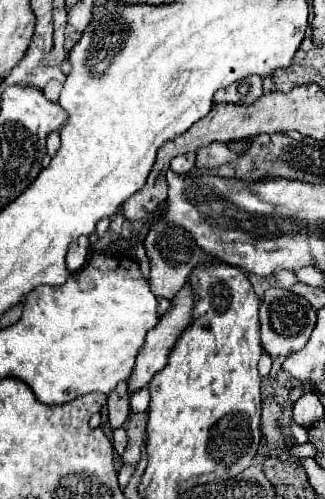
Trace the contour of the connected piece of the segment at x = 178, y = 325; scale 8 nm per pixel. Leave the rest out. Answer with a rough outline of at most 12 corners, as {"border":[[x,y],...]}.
{"border":[[186,283],[158,327],[146,335],[130,391],[162,371],[192,323],[194,293]]}

